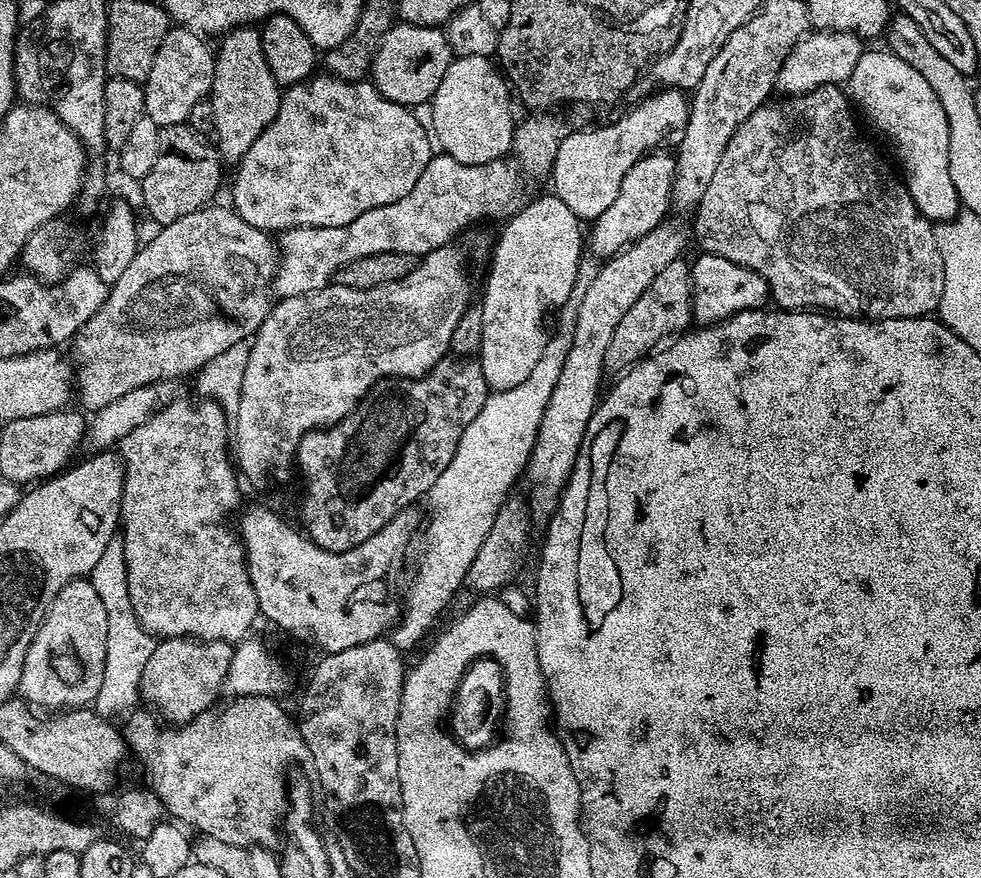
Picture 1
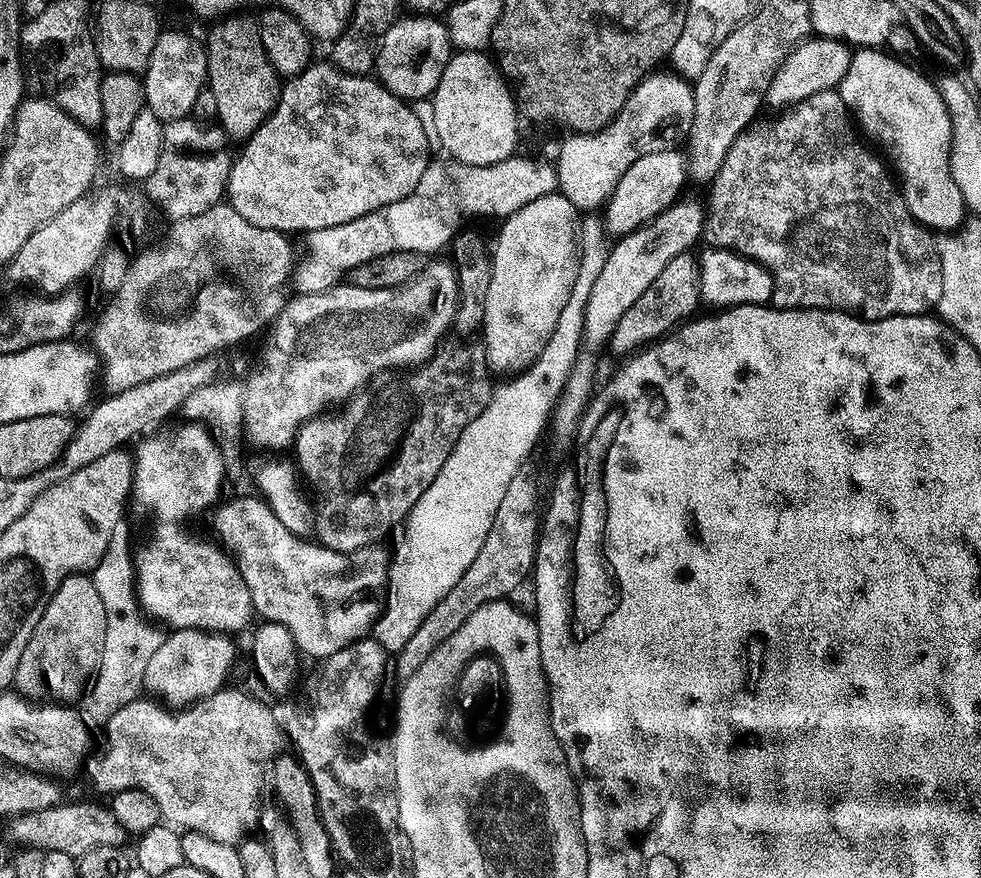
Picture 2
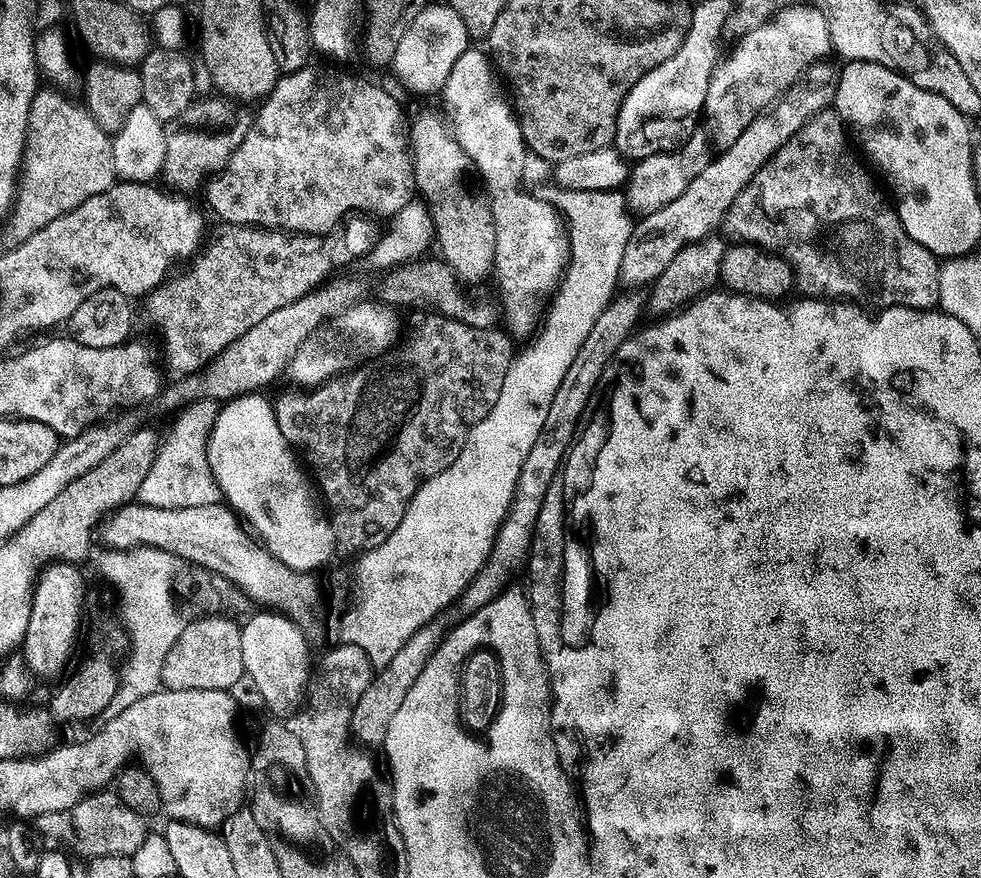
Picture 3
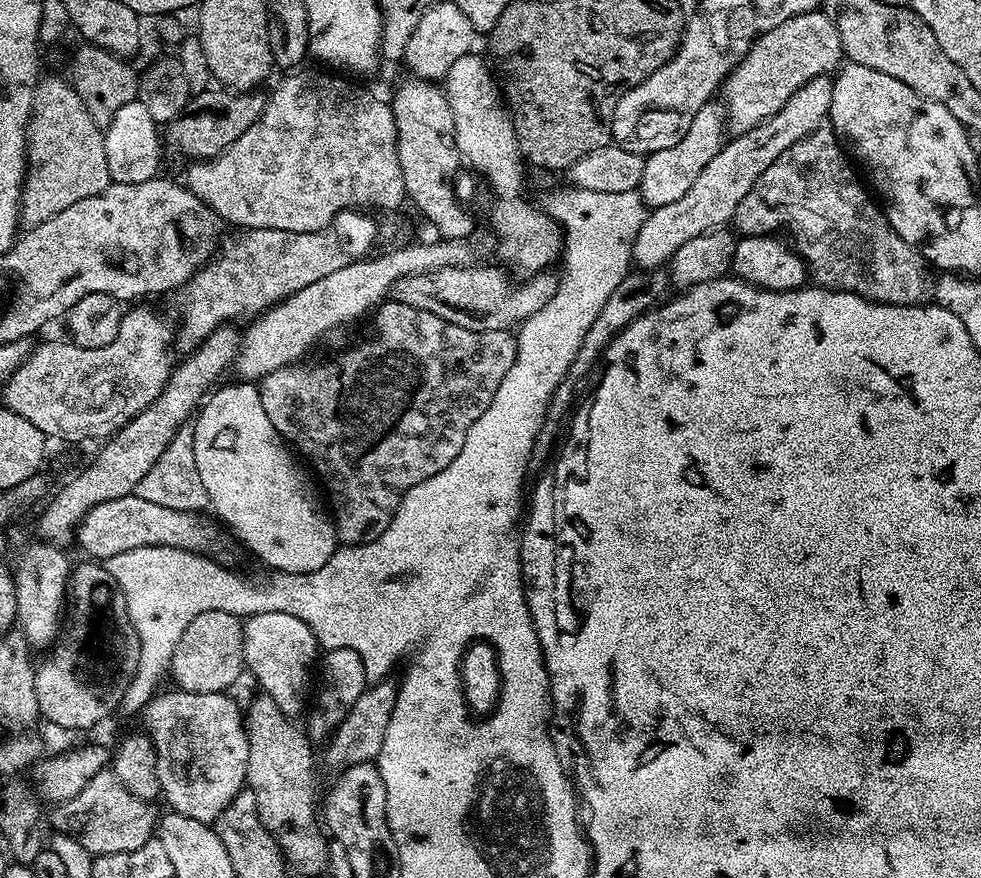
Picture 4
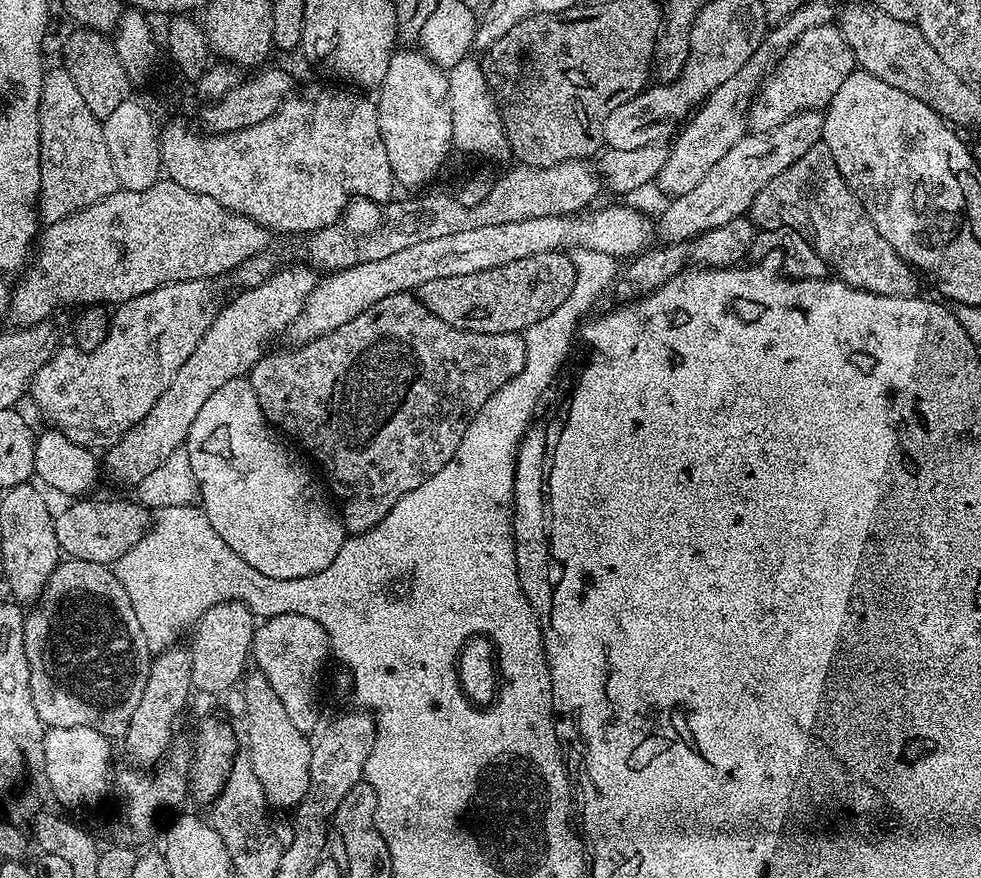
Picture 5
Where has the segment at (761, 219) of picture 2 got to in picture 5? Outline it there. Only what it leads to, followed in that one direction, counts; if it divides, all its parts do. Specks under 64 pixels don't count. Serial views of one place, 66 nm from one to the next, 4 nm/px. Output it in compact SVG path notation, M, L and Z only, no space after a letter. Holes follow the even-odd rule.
M822 142L810 146L806 154L802 154L796 162L786 166L786 170L782 170L776 178L770 178L770 182L766 182L762 190L758 190L758 198L754 198L750 209L750 219L753 224L764 230L783 226L792 228L799 236L806 237L814 246L814 250L818 250L818 254L827 262L829 269L839 279L845 280L855 288L887 296L917 295L916 269L900 257L894 246L882 234L878 234L870 214L866 212L862 202L846 182L846 178L838 170L834 154L830 154L830 150Z

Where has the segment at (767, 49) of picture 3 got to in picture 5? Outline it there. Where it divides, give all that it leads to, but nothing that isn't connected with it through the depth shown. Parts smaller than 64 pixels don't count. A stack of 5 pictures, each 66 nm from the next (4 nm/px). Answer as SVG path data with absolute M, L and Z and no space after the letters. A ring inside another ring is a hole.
M835 23L816 24L803 32L794 42L788 52L779 60L779 63L772 69L770 75L760 85L755 96L752 97L752 105L748 108L748 126L754 132L769 132L782 122L794 118L800 112L809 110L827 109L828 103L838 94L838 86L850 78L850 74L857 71L858 65L846 38L840 33L839 27Z

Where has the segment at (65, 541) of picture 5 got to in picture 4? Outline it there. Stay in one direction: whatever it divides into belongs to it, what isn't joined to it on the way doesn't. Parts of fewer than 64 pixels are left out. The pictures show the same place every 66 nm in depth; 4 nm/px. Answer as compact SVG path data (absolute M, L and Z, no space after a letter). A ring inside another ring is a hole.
M135 494L131 496L123 496L122 498L114 498L113 500L107 500L102 504L95 504L91 510L86 514L86 518L81 520L80 527L76 529L75 539L80 540L80 544L89 552L91 559L96 562L106 562L110 558L114 558L114 554L126 554L126 550L138 550L142 546L170 546L171 548L181 548L187 552L198 552L201 554L207 553L208 548L212 548L216 544L216 528L212 524L208 524L206 518L207 515L197 514L195 512L179 512L176 509L170 509L169 507L158 506L157 503L146 502L145 499L136 496Z

